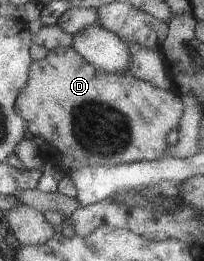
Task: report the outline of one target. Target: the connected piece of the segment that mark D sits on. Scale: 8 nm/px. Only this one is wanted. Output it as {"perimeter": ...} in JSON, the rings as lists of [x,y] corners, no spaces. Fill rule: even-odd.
{"perimeter":[[[73,46],[56,47],[48,51],[43,61],[34,61],[30,81],[17,102],[18,113],[27,121],[29,137],[42,139],[49,147],[57,149],[63,167],[105,166],[127,164],[163,157],[167,146],[167,133],[180,128],[184,113],[182,97],[176,89],[163,90],[136,79],[129,72],[101,71]]]}

